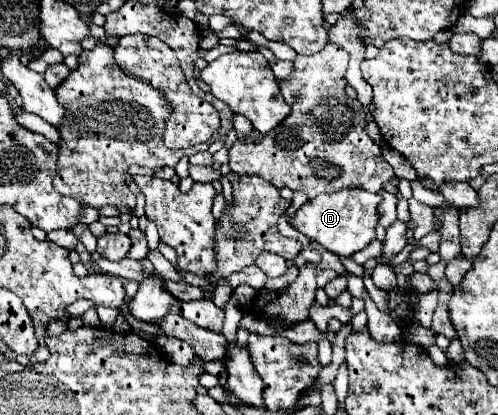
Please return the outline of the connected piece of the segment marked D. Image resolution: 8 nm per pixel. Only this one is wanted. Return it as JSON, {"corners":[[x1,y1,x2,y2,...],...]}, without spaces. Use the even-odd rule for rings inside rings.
{"corners":[[346,187,332,195,318,195,316,199,304,203,296,211,292,227,296,227,308,239,314,239,320,245,324,245,328,251,350,257,352,253,364,249,372,239,376,239,374,227,380,219,378,213,380,201,382,201,380,193,368,193,358,187]]}

